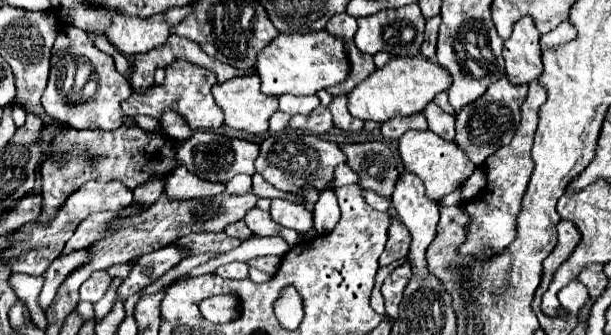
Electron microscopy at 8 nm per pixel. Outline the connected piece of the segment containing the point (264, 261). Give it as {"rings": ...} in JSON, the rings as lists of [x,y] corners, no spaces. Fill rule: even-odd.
{"rings":[[[260,256],[260,258],[254,258],[250,260],[250,266],[258,266],[258,270],[274,276],[278,272],[278,266],[280,266],[280,258],[278,256]]]}

